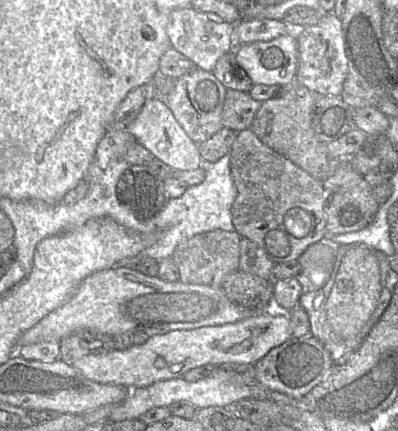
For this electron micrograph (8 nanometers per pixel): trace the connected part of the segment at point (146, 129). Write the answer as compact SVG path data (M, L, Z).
M150 99L145 102L140 112L128 126L136 143L149 150L156 159L167 164L174 171L189 171L201 166L198 144L193 142L173 116L165 99Z

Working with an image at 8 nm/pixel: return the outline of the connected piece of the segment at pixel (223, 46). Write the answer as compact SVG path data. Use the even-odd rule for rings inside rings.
M183 8L176 9L170 14L167 35L171 47L191 60L195 67L212 72L217 60L234 50L233 27L234 24L223 21L216 14Z

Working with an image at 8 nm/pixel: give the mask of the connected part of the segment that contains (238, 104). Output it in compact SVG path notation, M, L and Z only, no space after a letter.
M228 89L222 110L223 128L236 132L248 129L261 105L249 92Z

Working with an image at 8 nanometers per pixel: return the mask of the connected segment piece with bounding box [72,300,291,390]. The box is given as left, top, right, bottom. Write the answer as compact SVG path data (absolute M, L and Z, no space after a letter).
M272 300L270 308L235 323L155 335L149 337L144 344L132 345L125 350L83 356L74 361L72 366L90 380L122 385L131 390L162 380L183 378L187 371L203 365L255 364L272 348L291 337L289 311Z

